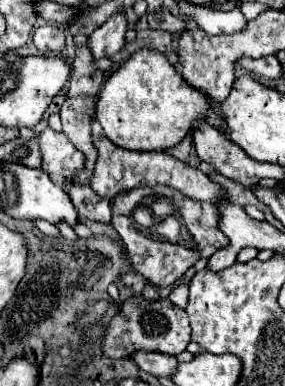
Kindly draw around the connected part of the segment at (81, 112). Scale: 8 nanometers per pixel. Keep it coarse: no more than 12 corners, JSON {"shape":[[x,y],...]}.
{"shape":[[68,98],[60,108],[64,134],[86,156],[72,180],[92,178],[96,148],[90,138],[94,98]]}

